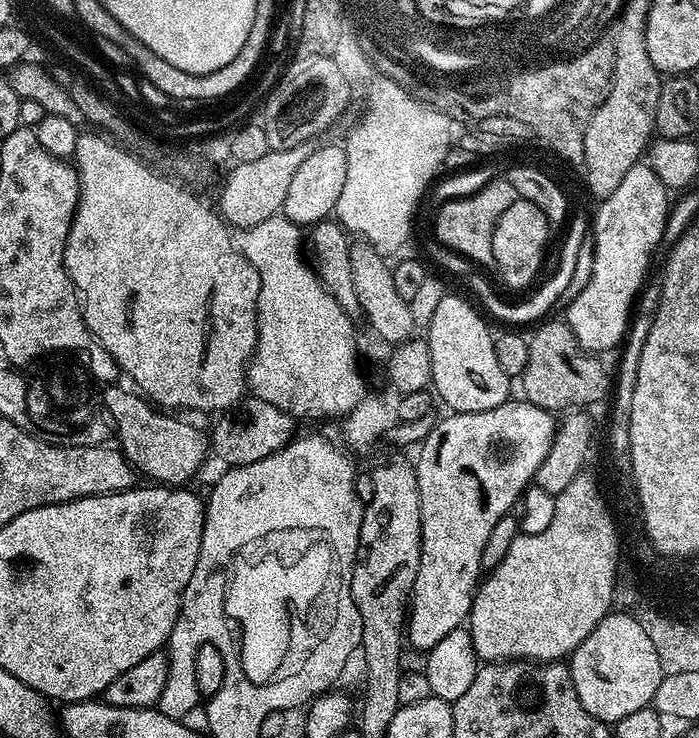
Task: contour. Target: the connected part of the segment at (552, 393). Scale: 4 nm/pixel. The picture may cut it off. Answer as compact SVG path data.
M560 318L554 319L558 320L545 319L540 325L545 324L528 336L530 359L526 362L522 377L523 399L553 414L587 409L587 404L596 404L604 395L609 395L610 372L608 376L599 355L584 351L567 322Z

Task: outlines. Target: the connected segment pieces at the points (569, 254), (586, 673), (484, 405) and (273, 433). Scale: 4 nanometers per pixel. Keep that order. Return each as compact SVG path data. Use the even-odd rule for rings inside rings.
M576 213L569 219L567 228L564 234L566 234L562 246L560 248L560 256L558 258L559 264L556 272L528 299L518 304L508 304L502 300L498 295L494 294L494 290L491 284L480 274L474 272L469 274L472 270L471 261L465 259L464 256L457 254L456 251L451 251L445 247L444 244L437 240L430 240L425 248L425 254L436 264L438 264L444 271L458 277L464 278L464 282L467 288L472 292L471 297L477 302L477 305L491 318L498 319L504 322L508 322L510 326L522 326L520 324L524 322L530 322L536 318L541 319L547 312L552 310L552 306L562 293L564 289L568 287L570 278L574 273L579 249L581 247L582 240L586 233L589 233L590 222L584 215ZM494 317L494 318L493 318Z
M609 611L576 647L570 657L570 667L574 690L582 706L594 718L605 722L621 720L626 714L634 714L634 710L649 707L665 677L657 651L641 621L627 611Z
M460 296L442 297L428 320L426 339L432 363L431 387L436 388L435 395L440 395L452 412L494 410L494 406L502 406L510 399L510 377L494 355L494 332L488 329L487 323L481 309L471 299L463 300Z
M253 396L247 397L231 414L220 419L222 420L210 434L210 446L214 456L217 455L233 467L269 457L286 447L296 434L295 417Z

